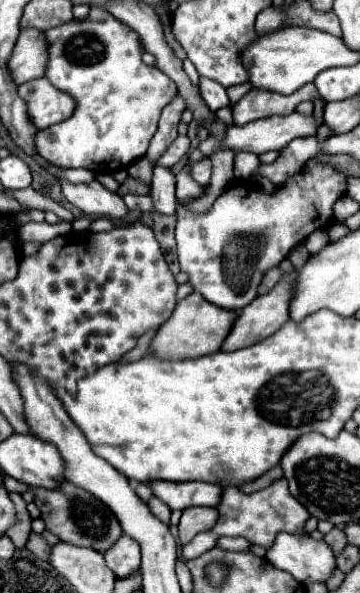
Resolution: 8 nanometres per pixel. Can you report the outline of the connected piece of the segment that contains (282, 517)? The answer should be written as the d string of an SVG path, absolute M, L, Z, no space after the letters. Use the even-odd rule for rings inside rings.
M277 479L269 487L265 487L261 491L255 491L255 493L249 493L249 495L243 493L241 489L225 487L215 509L219 513L217 523L213 525L213 529L195 535L187 545L183 545L183 549L181 549L183 559L195 559L195 557L199 557L201 553L205 553L211 547L215 547L217 539L223 537L223 535L245 537L249 543L265 547L265 549L271 547L271 543L275 541L277 533L281 533L281 531L291 533L291 535L293 533L295 535L307 535L305 533L305 521L309 519L309 511L297 499L291 497L285 479Z

